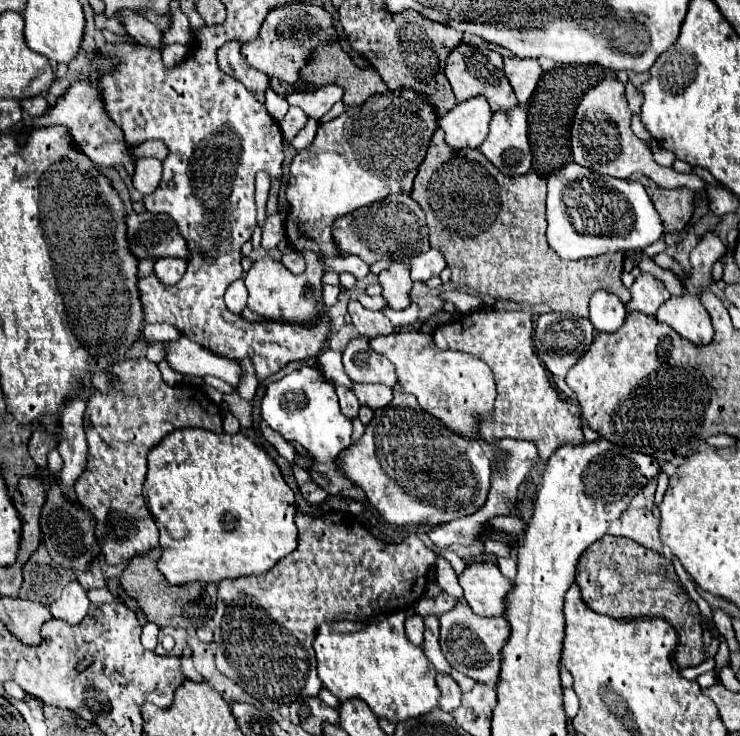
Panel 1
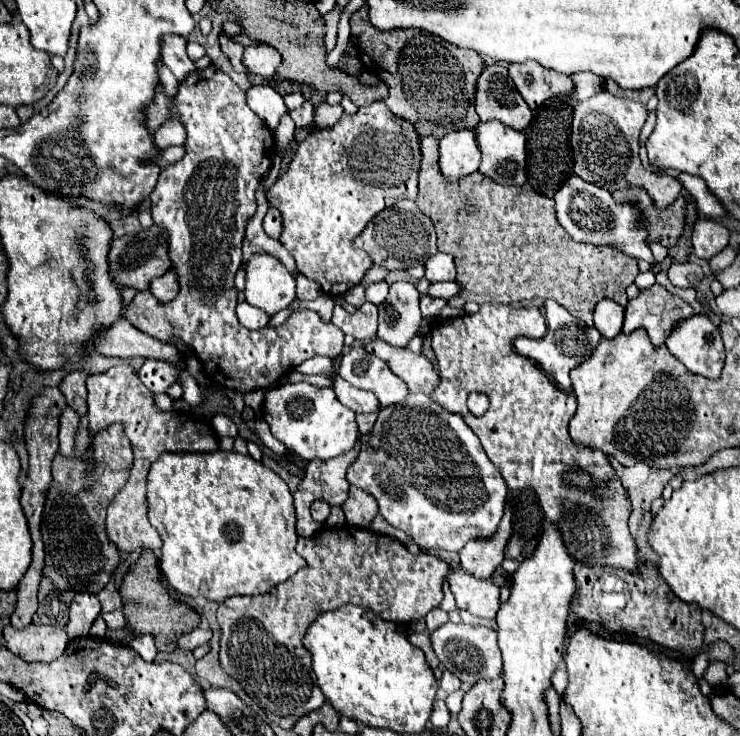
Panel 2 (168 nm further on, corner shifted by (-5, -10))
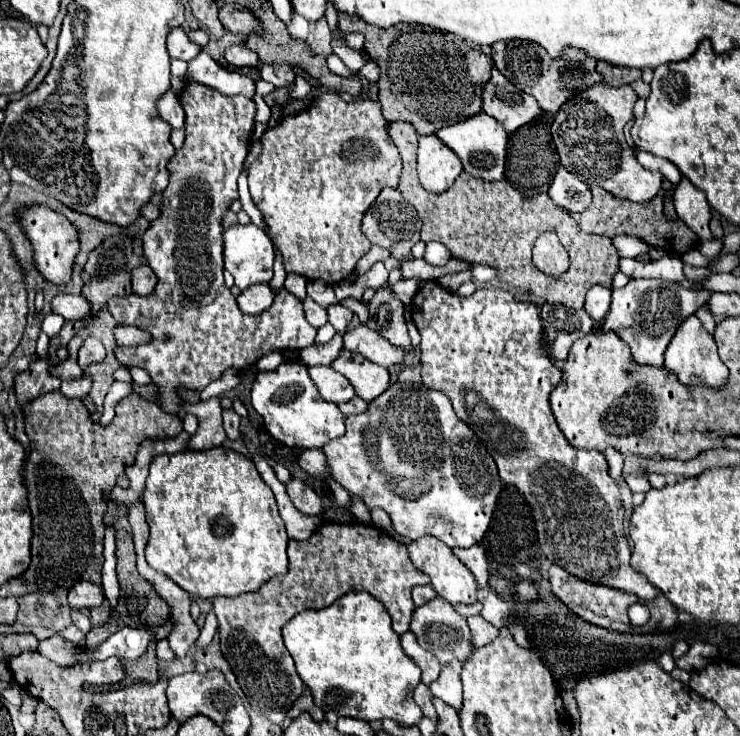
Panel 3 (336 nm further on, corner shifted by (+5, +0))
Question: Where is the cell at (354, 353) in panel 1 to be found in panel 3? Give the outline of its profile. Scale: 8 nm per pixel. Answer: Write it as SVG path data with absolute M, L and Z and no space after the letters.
M342 351L340 357L332 363L332 369L342 373L352 383L356 395L362 397L366 403L384 393L390 385L390 375L386 367L380 367L356 353Z

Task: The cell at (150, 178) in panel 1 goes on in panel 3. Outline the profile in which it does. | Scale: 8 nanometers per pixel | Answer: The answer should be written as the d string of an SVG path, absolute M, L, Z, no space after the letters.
M172 89L166 93L164 99L160 99L158 111L160 111L160 117L164 117L172 127L184 127L184 109Z

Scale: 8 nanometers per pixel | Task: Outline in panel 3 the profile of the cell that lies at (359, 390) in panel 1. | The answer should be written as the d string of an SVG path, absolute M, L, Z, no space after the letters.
M324 365L308 367L308 375L312 377L320 395L328 401L342 403L342 401L350 401L356 395L350 381L344 375L336 373L332 367L324 367Z

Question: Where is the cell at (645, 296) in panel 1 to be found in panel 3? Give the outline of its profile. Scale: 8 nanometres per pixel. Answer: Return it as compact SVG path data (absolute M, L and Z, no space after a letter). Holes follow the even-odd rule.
M630 279L626 287L612 289L612 307L604 317L602 331L614 331L628 347L638 365L664 365L664 351L678 327L710 299L712 289L686 289L680 283L662 279ZM622 327L628 331L624 333Z

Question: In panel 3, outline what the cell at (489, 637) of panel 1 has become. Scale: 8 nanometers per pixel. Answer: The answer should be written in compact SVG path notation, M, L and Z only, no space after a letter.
M434 597L432 601L414 607L412 619L410 619L410 633L416 635L420 641L420 647L432 651L442 663L462 663L470 657L472 645L470 645L470 629L466 619L452 609L452 603L444 601L442 597Z

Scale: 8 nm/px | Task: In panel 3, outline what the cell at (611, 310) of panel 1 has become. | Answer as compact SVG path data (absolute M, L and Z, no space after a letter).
M596 285L592 287L588 293L586 293L586 305L584 309L588 311L588 315L594 319L594 321L602 321L604 315L608 313L610 309L610 289L604 287L604 285Z

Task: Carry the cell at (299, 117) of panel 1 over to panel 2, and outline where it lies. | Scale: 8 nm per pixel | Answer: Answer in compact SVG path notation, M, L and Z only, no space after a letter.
M306 101L300 109L292 111L292 113L290 113L290 117L292 117L292 121L294 121L296 129L304 129L304 127L312 125L312 121L314 121L314 107L312 107L312 103L310 103L310 101Z

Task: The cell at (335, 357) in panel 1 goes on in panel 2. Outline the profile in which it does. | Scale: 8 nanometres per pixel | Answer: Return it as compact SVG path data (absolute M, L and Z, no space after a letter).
M314 357L314 359L308 359L306 363L302 363L302 367L298 367L300 373L306 373L306 375L328 375L332 381L336 379L336 369L334 369L334 359L330 357Z

